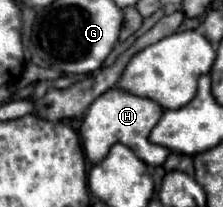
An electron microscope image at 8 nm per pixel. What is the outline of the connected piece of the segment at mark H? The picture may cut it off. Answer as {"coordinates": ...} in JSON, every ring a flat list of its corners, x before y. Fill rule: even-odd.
{"coordinates":[[111,88,107,90,105,94,101,94,101,98,97,98,85,118,83,118,83,124,79,128,79,136,81,136,81,142,83,142,83,152,85,156,97,164,101,162,101,158,105,158,105,154,109,152,109,146,121,142,125,146,129,146,137,158,141,158,145,164,149,166,161,166,169,154,167,148,163,146,157,146,157,144,151,144,147,138,149,138,149,132,153,130,153,126,159,122,163,114,163,108,149,100,149,98,139,98,139,96,133,96,121,88]]}

